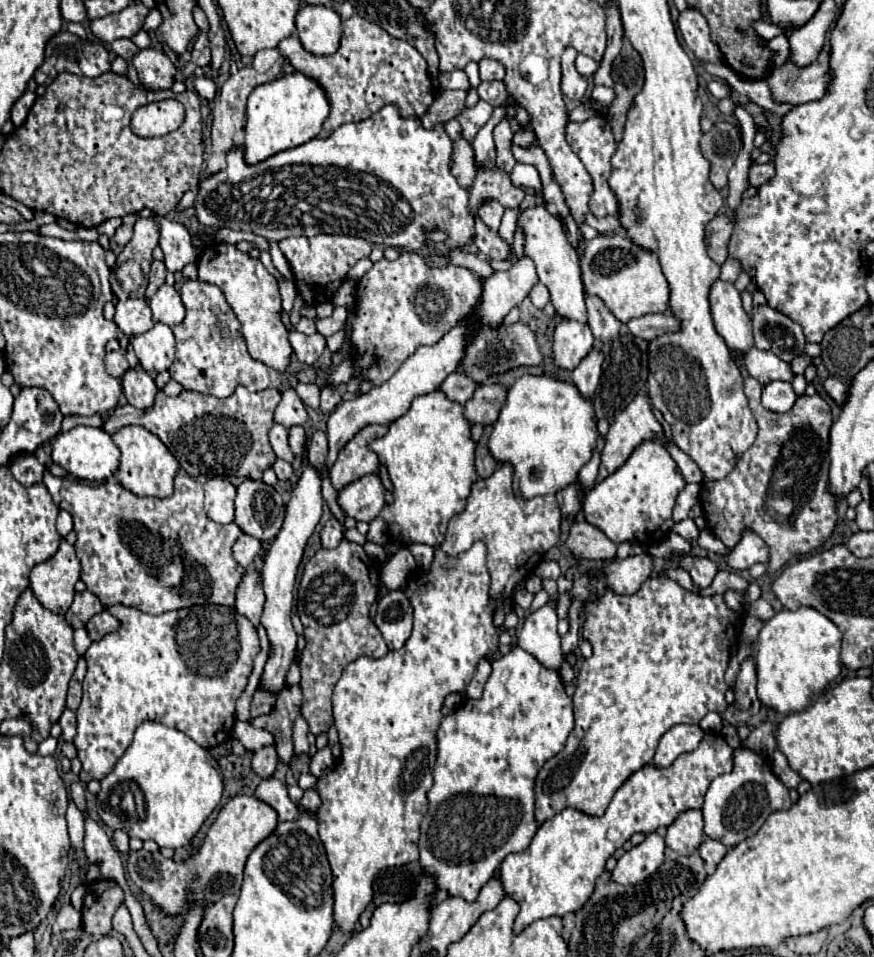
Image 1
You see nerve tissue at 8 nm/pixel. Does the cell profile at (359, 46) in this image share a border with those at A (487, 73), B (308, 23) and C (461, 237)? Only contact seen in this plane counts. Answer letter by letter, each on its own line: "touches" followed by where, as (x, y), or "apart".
A: apart
B: touches (314, 52)
C: touches (370, 116)

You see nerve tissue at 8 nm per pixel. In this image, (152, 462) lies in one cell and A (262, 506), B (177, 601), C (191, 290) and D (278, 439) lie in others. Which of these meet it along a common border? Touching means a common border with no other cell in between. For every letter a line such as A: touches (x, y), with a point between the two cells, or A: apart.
A: apart
B: touches (148, 496)
C: apart
D: apart

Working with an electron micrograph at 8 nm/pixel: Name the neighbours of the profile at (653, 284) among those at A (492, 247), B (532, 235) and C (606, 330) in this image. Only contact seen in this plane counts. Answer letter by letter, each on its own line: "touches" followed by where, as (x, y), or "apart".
A: apart
B: touches (580, 276)
C: touches (607, 306)

